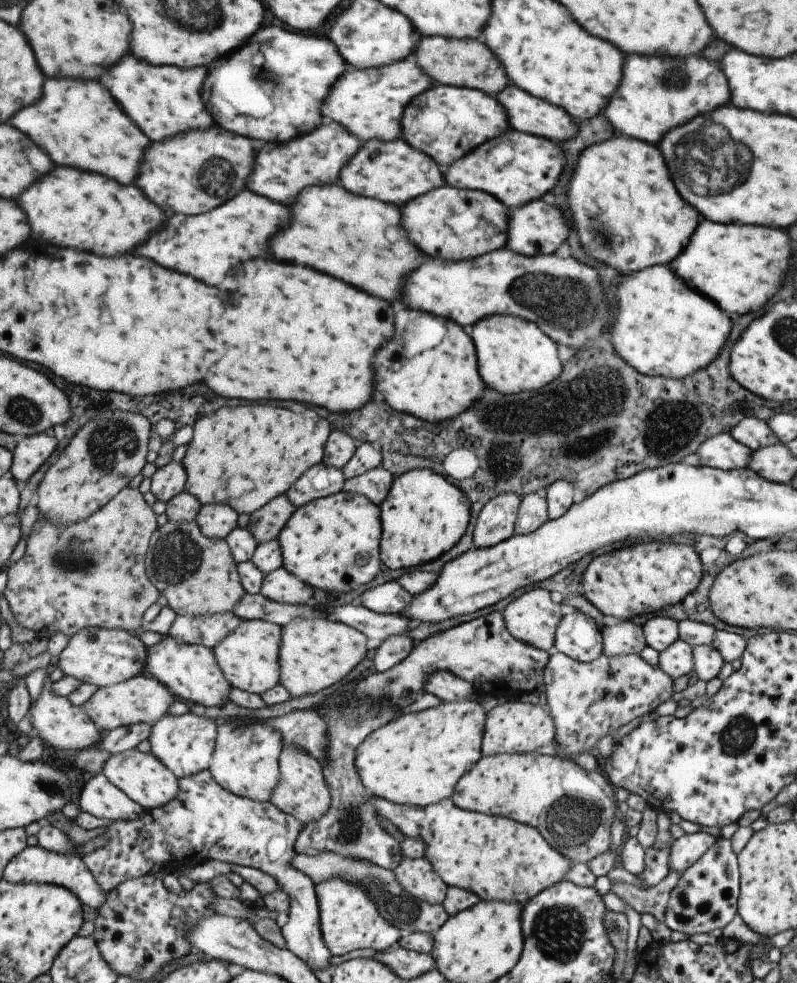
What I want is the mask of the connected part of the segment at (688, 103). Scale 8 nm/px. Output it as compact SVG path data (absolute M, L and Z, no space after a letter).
M629 54L623 64L623 82L619 84L615 96L611 98L611 102L607 104L601 114L605 114L605 118L615 128L615 132L629 134L647 144L657 144L661 140L661 136L667 134L667 130L685 124L687 120L697 117L698 114L710 113L715 108L727 103L729 103L727 80L713 62L707 62L707 60L695 58L695 56L691 56L691 58L655 58L655 56L651 56L651 58L647 58L647 56Z

